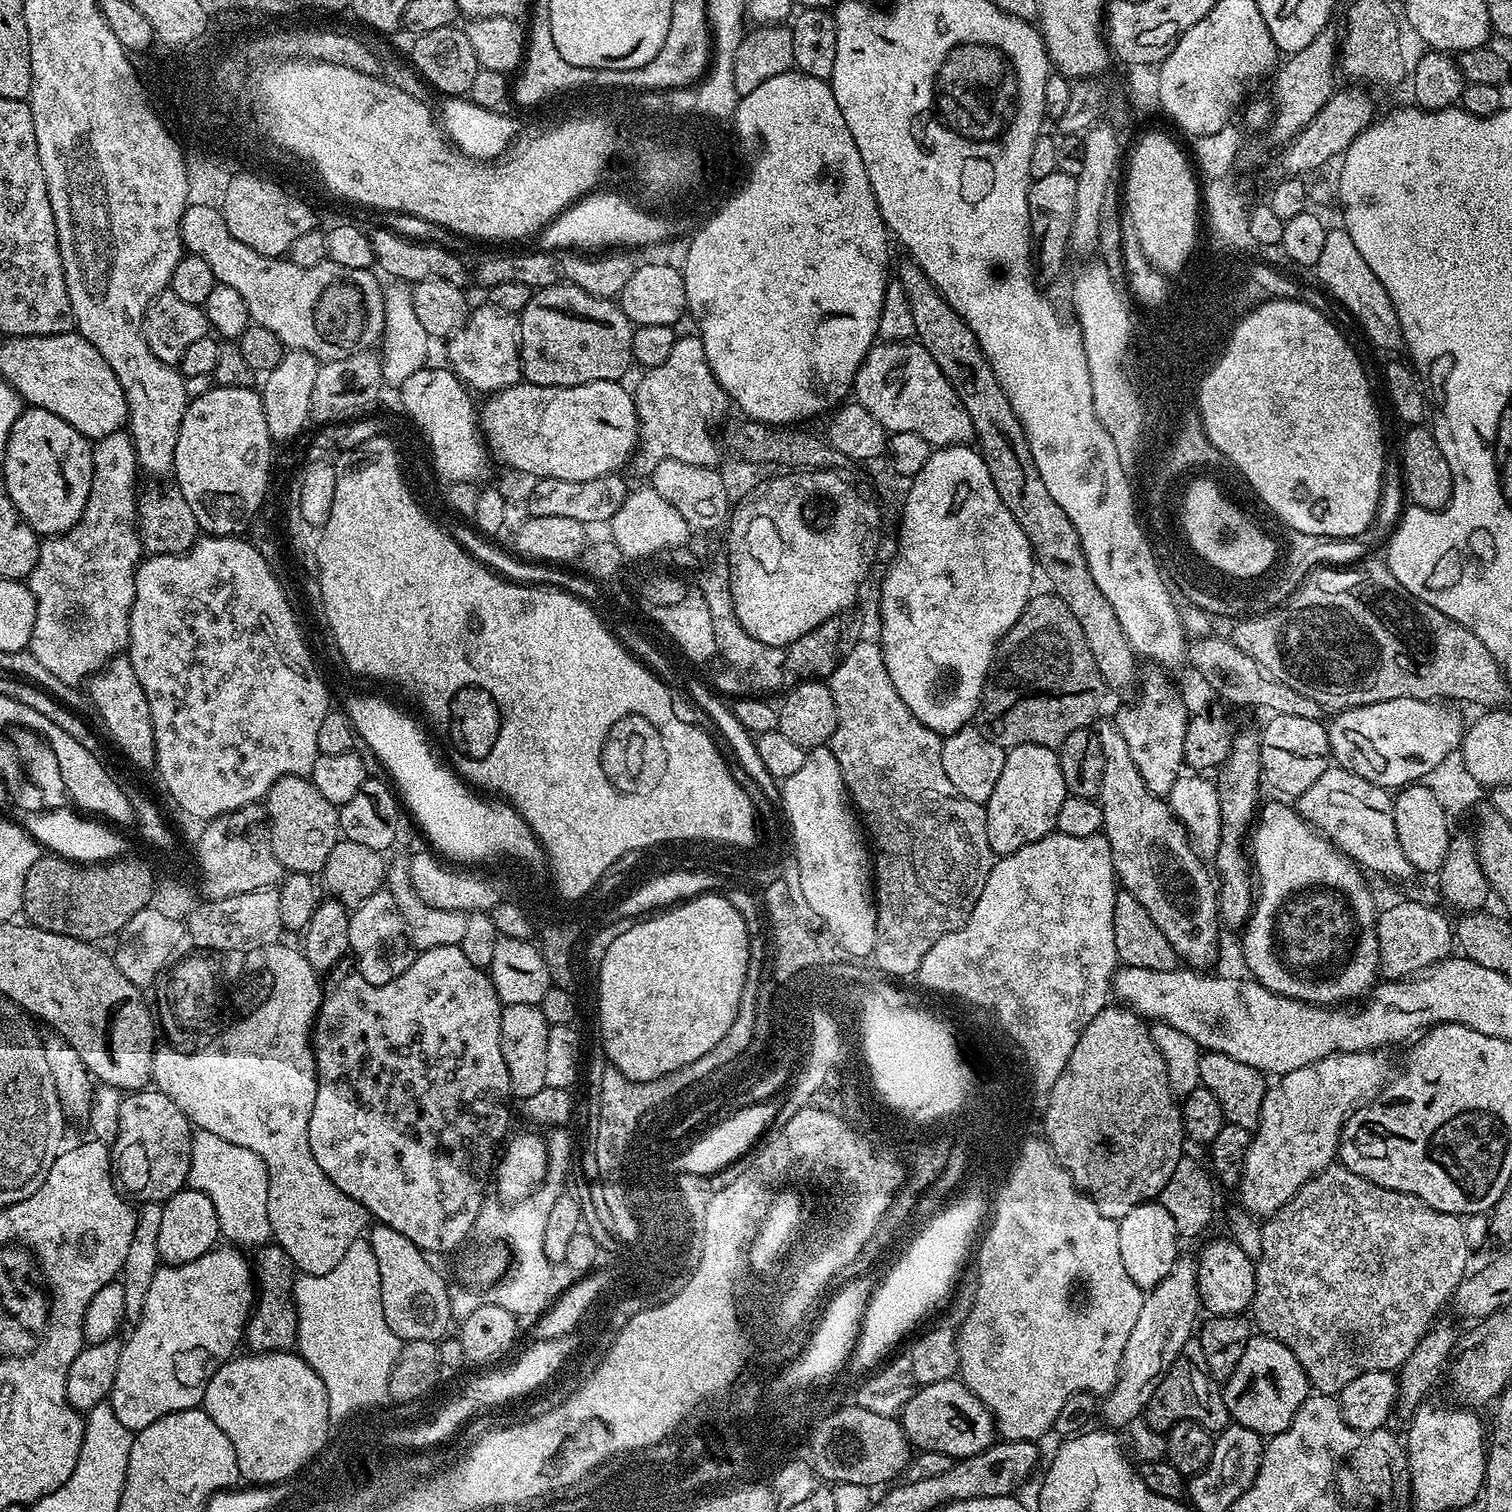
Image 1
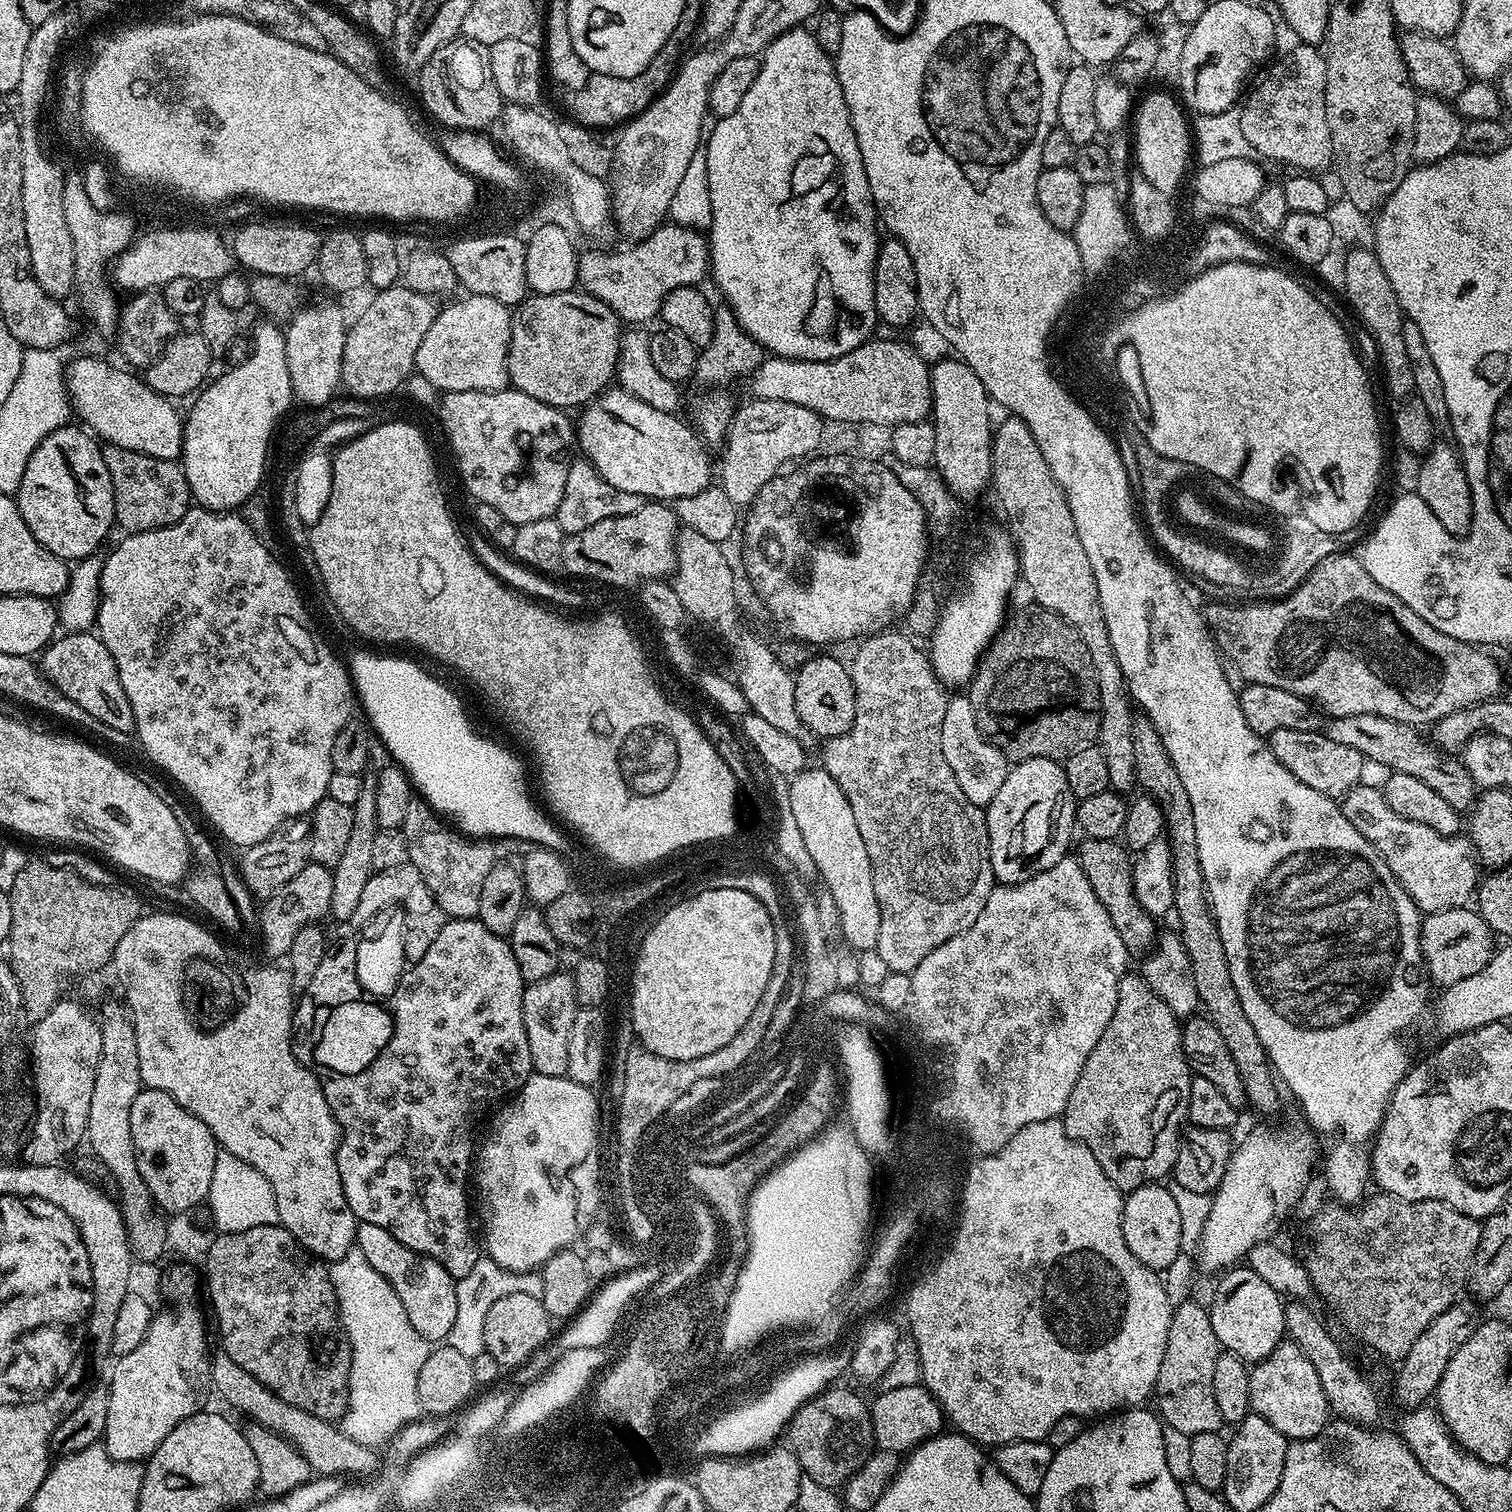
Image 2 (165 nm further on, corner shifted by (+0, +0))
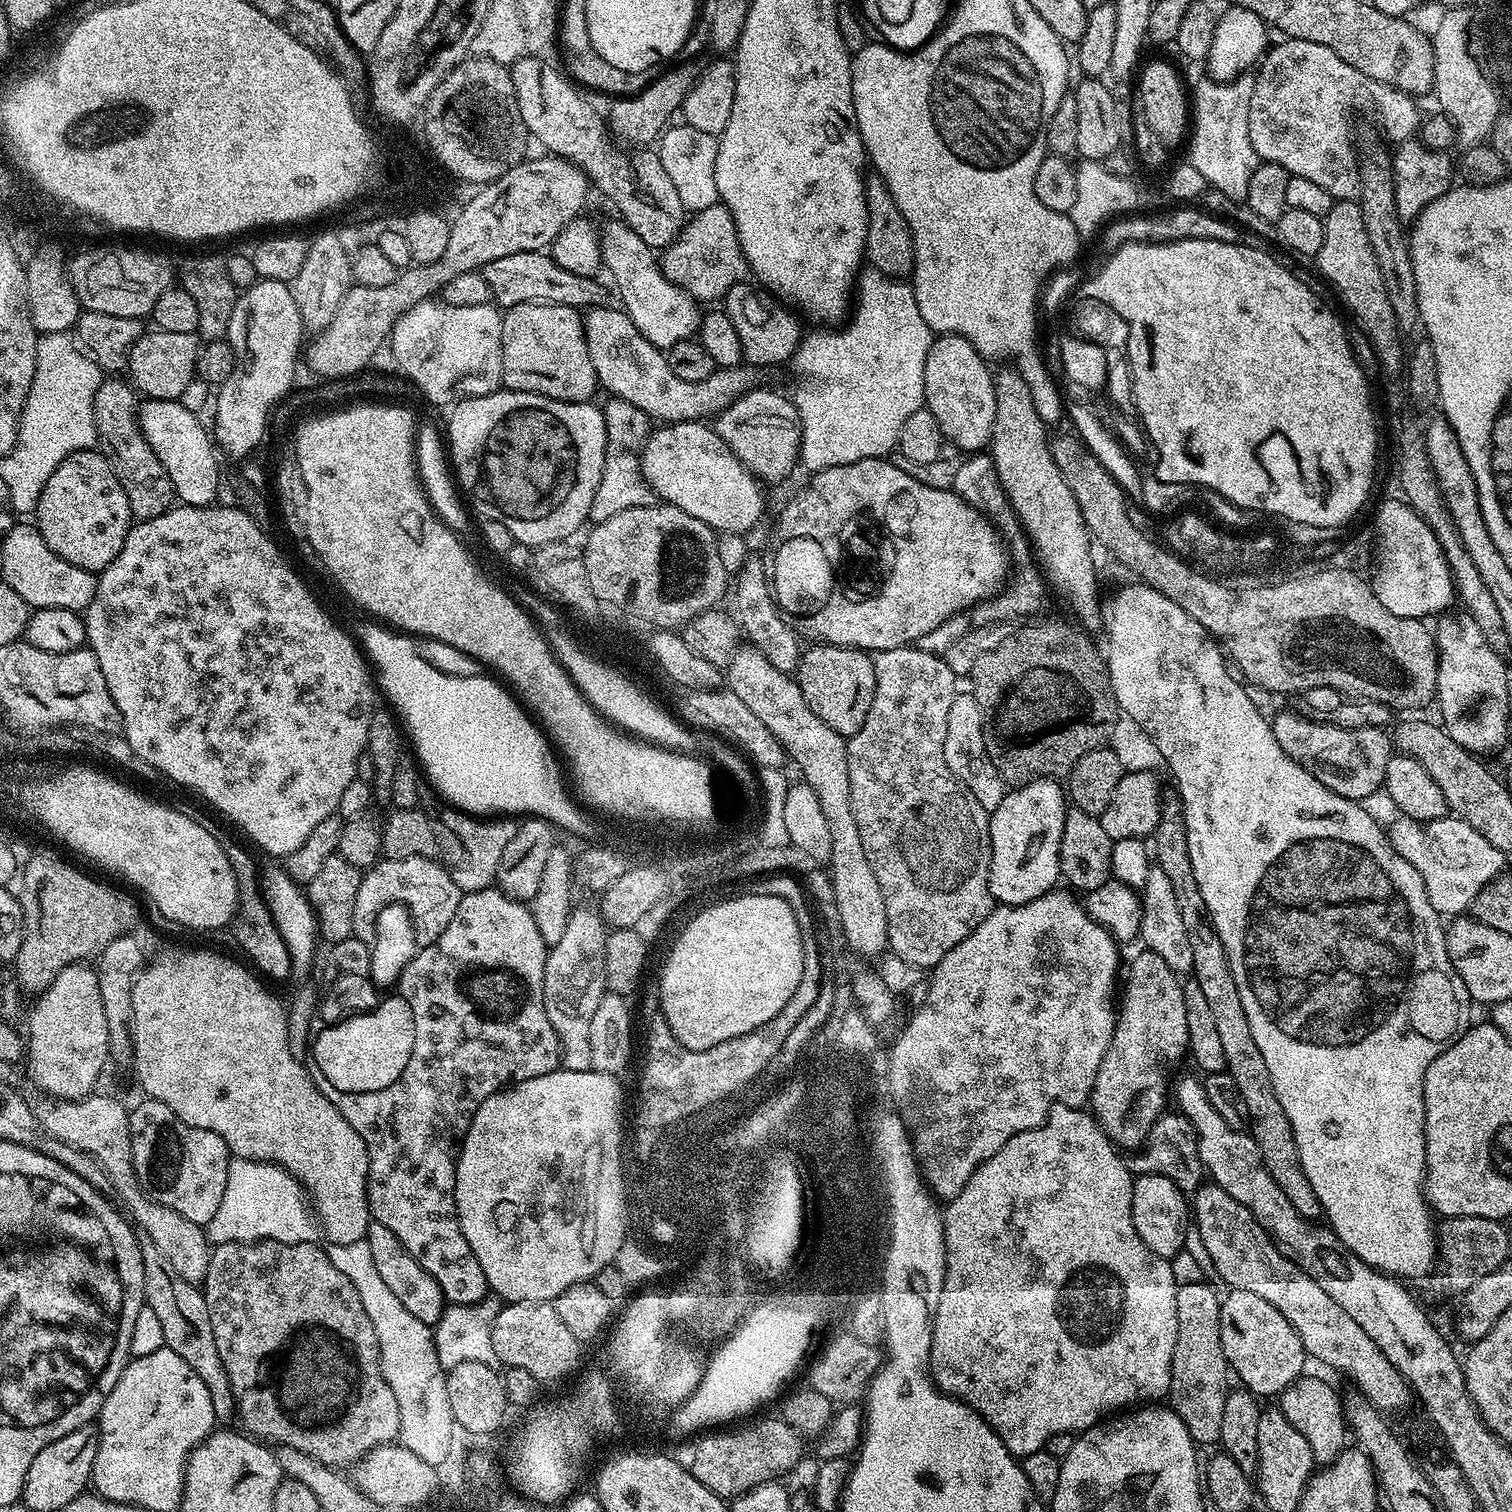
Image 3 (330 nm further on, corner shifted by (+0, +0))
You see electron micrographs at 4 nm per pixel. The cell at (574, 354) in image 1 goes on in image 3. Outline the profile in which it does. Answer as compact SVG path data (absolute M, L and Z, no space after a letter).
M529 302L509 307L502 316L502 384L505 389L514 392L533 392L551 400L565 400L567 404L583 404L591 401L593 399L592 395L598 392L598 381L594 370L594 362L590 362L590 350L586 346L581 313L569 305L558 305L555 302Z

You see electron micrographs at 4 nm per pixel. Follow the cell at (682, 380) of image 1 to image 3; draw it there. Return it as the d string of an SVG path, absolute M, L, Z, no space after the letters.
M737 286L730 289L722 301L723 311L728 313L730 322L734 322L734 330L738 330L738 338L742 342L744 351L744 360L749 365L787 365L799 348L802 339L800 324L796 321L797 313L787 303L781 302L767 290L751 292L750 289L744 287Z

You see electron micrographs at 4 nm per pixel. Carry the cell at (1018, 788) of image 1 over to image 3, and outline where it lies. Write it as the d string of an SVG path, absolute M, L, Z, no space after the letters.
M1055 779L1032 780L1005 791L1002 802L990 814L988 822L988 889L997 905L1025 904L1057 887L1060 874L1060 843L1066 811L1066 792Z

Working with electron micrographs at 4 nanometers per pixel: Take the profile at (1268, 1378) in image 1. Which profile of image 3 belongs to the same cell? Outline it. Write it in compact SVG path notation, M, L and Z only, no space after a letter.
M1311 1374L1301 1376L1285 1392L1280 1393L1278 1407L1282 1414L1286 1414L1290 1426L1294 1426L1294 1430L1298 1430L1298 1434L1302 1434L1306 1442L1310 1442L1312 1458L1317 1465L1333 1464L1339 1458L1346 1447L1344 1405L1342 1396L1339 1396L1326 1381L1319 1380Z

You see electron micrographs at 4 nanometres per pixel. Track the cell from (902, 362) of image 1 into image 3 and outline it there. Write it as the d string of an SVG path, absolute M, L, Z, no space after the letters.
M606 306L589 307L592 309L582 316L586 346L590 350L590 362L594 362L599 387L603 391L605 388L615 399L638 406L653 421L679 424L682 420L703 421L708 418L704 416L715 417L753 387L752 376L744 366L717 368L710 378L702 378L702 382L677 378L674 370L670 370L667 355L640 333L627 312L619 307L602 307Z

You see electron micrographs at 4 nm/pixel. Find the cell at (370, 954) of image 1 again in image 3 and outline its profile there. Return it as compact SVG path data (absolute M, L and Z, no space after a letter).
M427 856L397 860L381 858L367 869L360 878L358 898L354 898L353 937L371 937L382 908L391 904L404 904L415 921L419 943L425 945L435 942L442 930L450 926L450 918L454 918L454 910L458 910L462 895L460 887L452 880L451 871L436 862Z

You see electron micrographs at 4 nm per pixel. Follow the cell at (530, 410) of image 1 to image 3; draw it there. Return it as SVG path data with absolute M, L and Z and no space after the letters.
M682 420L679 424L665 423L651 433L644 443L640 456L640 468L644 471L652 491L663 503L686 510L694 518L706 522L717 533L736 532L748 534L748 531L760 520L764 512L764 500L760 497L761 485L747 467L726 446L715 427L698 420Z

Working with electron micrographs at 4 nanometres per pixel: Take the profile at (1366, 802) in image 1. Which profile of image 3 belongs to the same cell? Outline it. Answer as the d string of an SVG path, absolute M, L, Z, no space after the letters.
M1397 815L1392 825L1387 825L1388 841L1410 866L1418 872L1434 910L1444 918L1456 918L1467 913L1474 898L1492 880L1505 871L1504 853L1490 846L1474 826L1459 818L1443 820L1415 820Z

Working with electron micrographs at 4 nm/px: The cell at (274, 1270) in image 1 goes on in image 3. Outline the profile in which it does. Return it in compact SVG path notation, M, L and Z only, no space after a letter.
M265 1238L255 1242L228 1240L211 1249L209 1269L202 1283L206 1310L210 1314L210 1326L214 1330L214 1342L218 1346L218 1354L222 1358L222 1366L226 1366L226 1374L230 1378L232 1393L236 1396L236 1416L240 1420L239 1427L247 1435L272 1446L290 1446L300 1450L302 1454L310 1454L318 1458L318 1462L337 1470L347 1469L355 1465L361 1456L374 1450L380 1444L393 1443L400 1435L400 1415L398 1400L386 1382L380 1369L380 1351L378 1338L374 1334L374 1326L370 1318L366 1318L366 1310L362 1310L362 1302L358 1298L358 1290L354 1290L354 1282L338 1270L328 1260L328 1253L316 1244L307 1244L300 1240L297 1244L287 1244L284 1240Z

